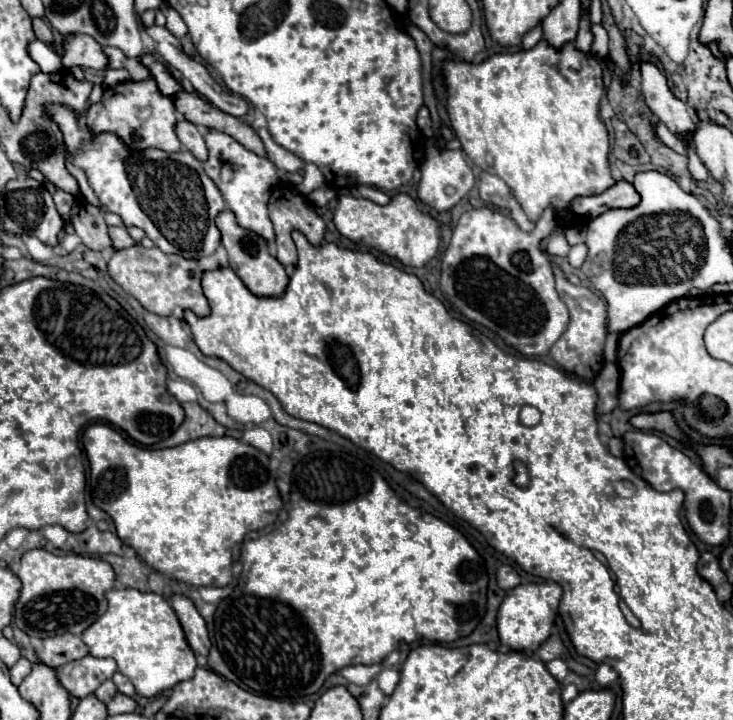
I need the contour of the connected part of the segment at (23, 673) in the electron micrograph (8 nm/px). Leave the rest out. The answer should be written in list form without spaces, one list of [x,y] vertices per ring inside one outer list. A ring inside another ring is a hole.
[[[20,658],[12,668],[10,668],[10,676],[12,676],[12,682],[18,686],[28,674],[30,674],[30,668],[32,668],[32,664],[30,664],[30,660],[26,660],[26,658]]]

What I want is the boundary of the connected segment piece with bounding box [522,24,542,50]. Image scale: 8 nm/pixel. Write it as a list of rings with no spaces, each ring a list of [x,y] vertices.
[[[538,24],[536,28],[532,28],[532,30],[522,38],[522,48],[526,48],[526,50],[532,48],[540,38],[542,38],[542,24]]]

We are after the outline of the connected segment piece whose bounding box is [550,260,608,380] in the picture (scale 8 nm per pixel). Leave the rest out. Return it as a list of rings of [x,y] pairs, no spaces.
[[[550,260],[550,266],[554,270],[556,290],[558,290],[562,302],[568,306],[568,312],[570,312],[570,324],[568,324],[566,332],[560,336],[560,340],[552,346],[550,356],[564,370],[568,370],[568,372],[572,372],[572,374],[576,374],[584,380],[592,380],[604,365],[602,353],[608,334],[608,330],[606,330],[606,304],[592,290],[588,290],[584,286],[570,284],[566,280],[562,268],[554,260]]]

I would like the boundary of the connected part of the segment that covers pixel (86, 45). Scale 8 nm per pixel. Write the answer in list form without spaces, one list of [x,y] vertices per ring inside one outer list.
[[[68,34],[62,40],[62,66],[66,70],[74,66],[106,70],[108,60],[94,38],[88,38],[86,34]]]

